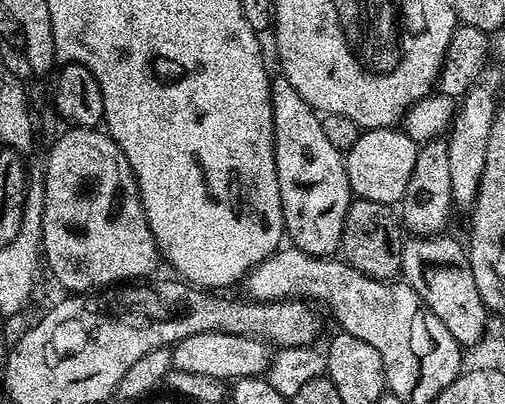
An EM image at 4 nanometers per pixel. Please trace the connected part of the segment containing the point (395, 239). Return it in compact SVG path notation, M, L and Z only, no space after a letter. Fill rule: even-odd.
M358 197L352 198L349 209L345 213L345 229L341 233L341 255L348 265L357 269L362 275L368 275L371 279L394 280L402 269L404 240L405 230L400 216L388 204Z

